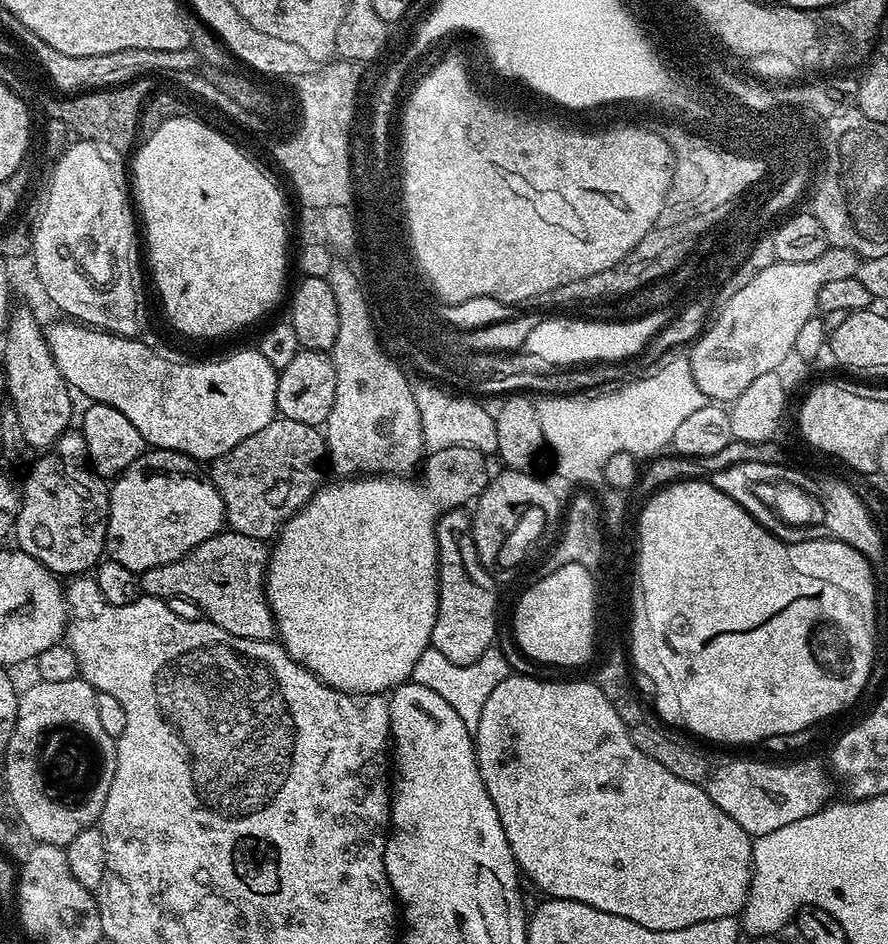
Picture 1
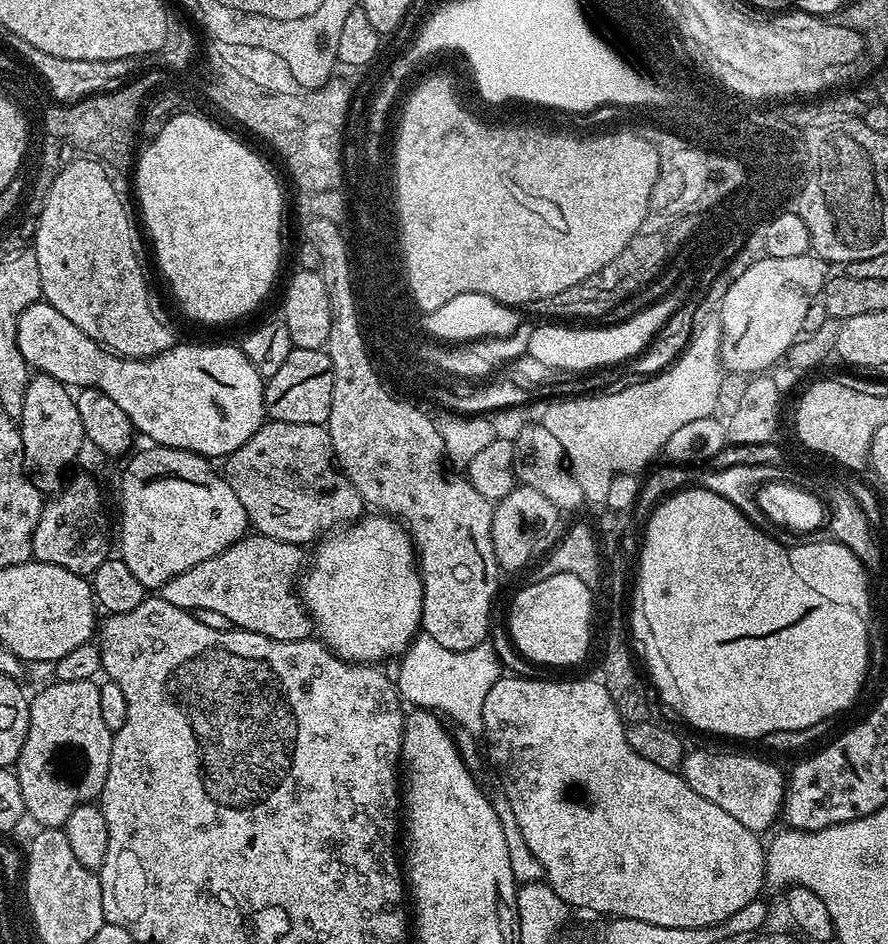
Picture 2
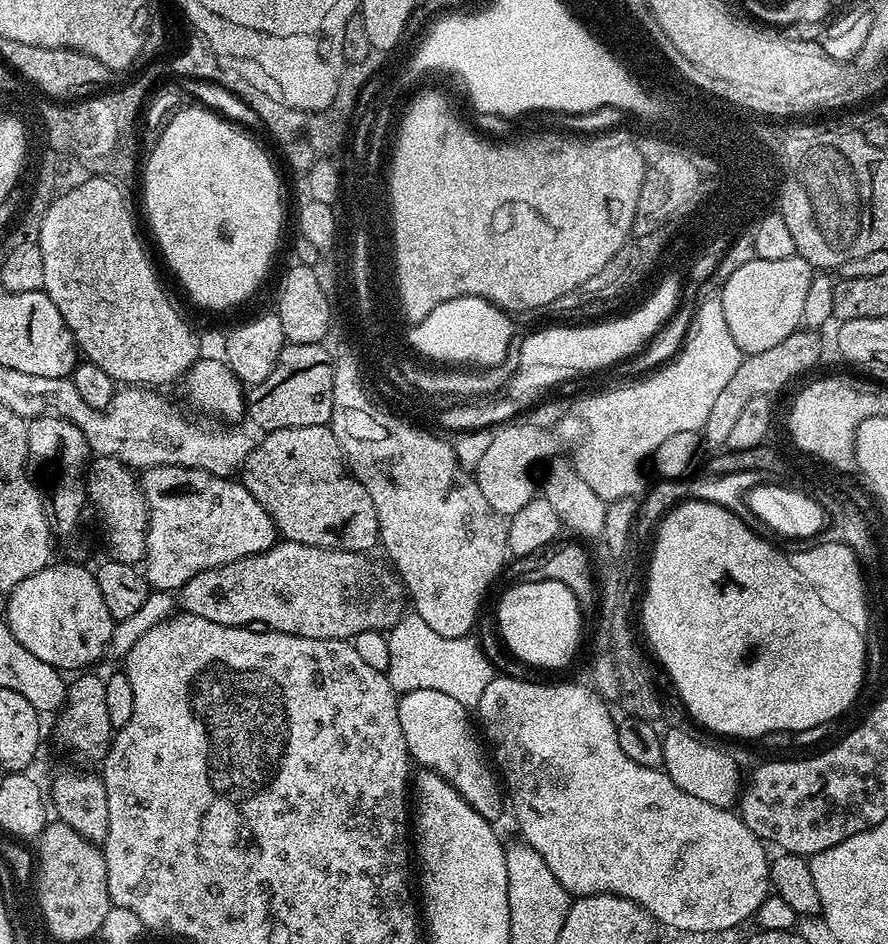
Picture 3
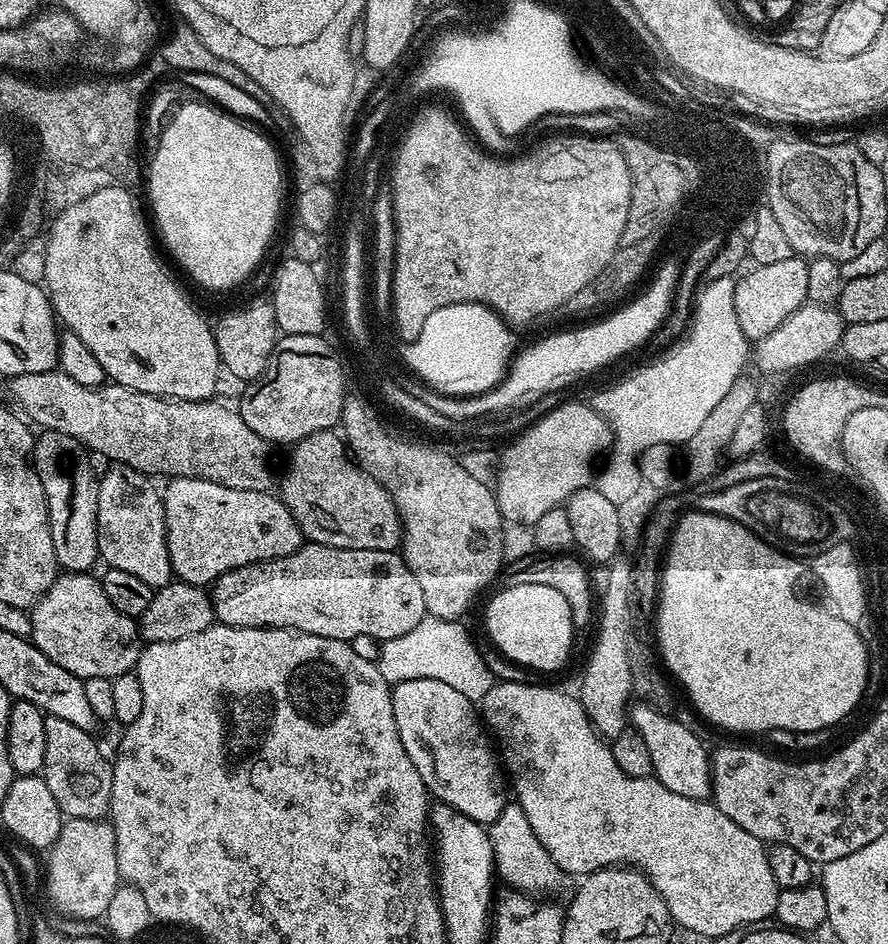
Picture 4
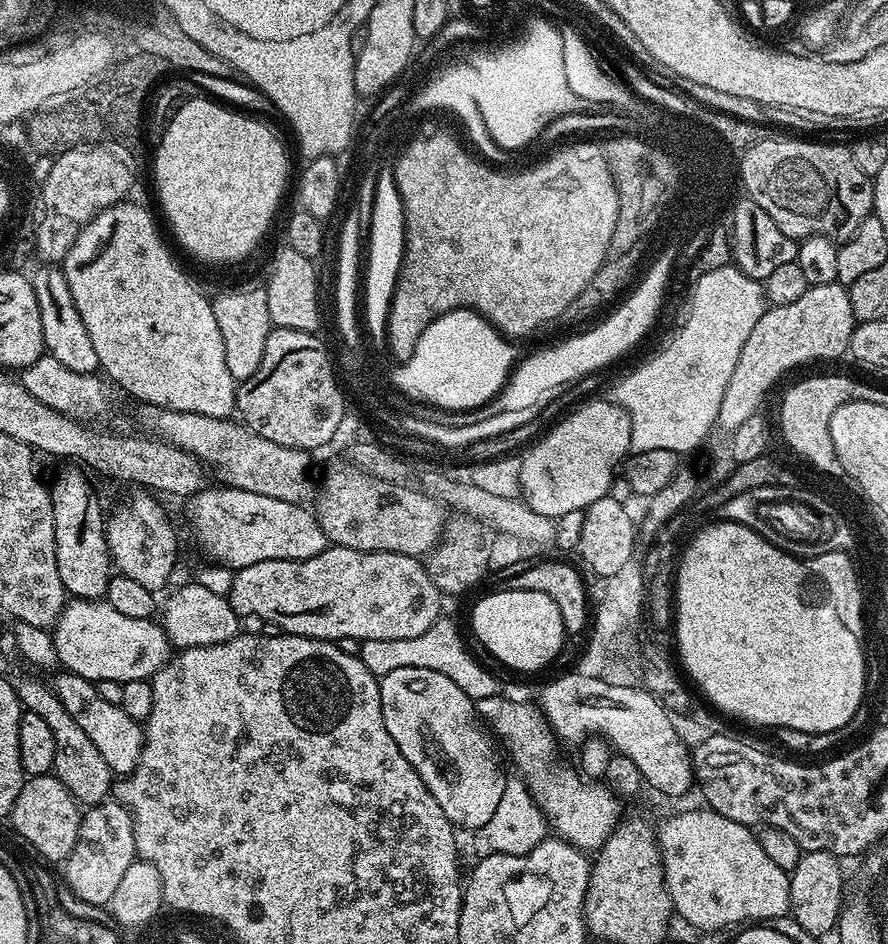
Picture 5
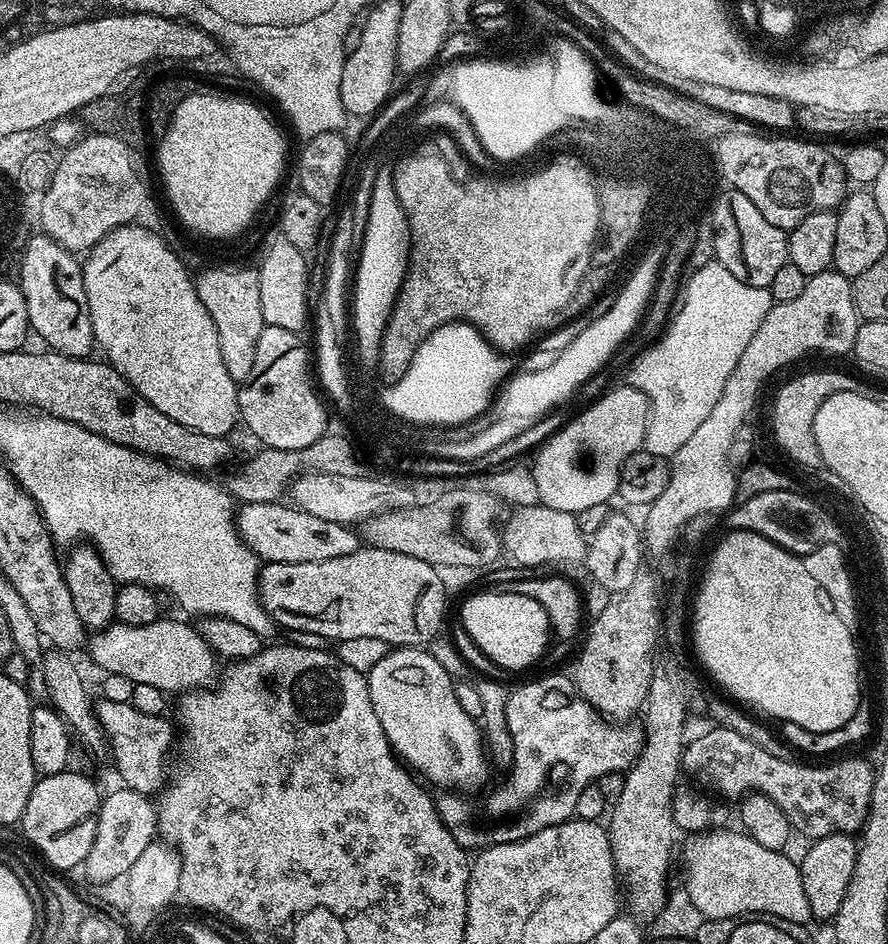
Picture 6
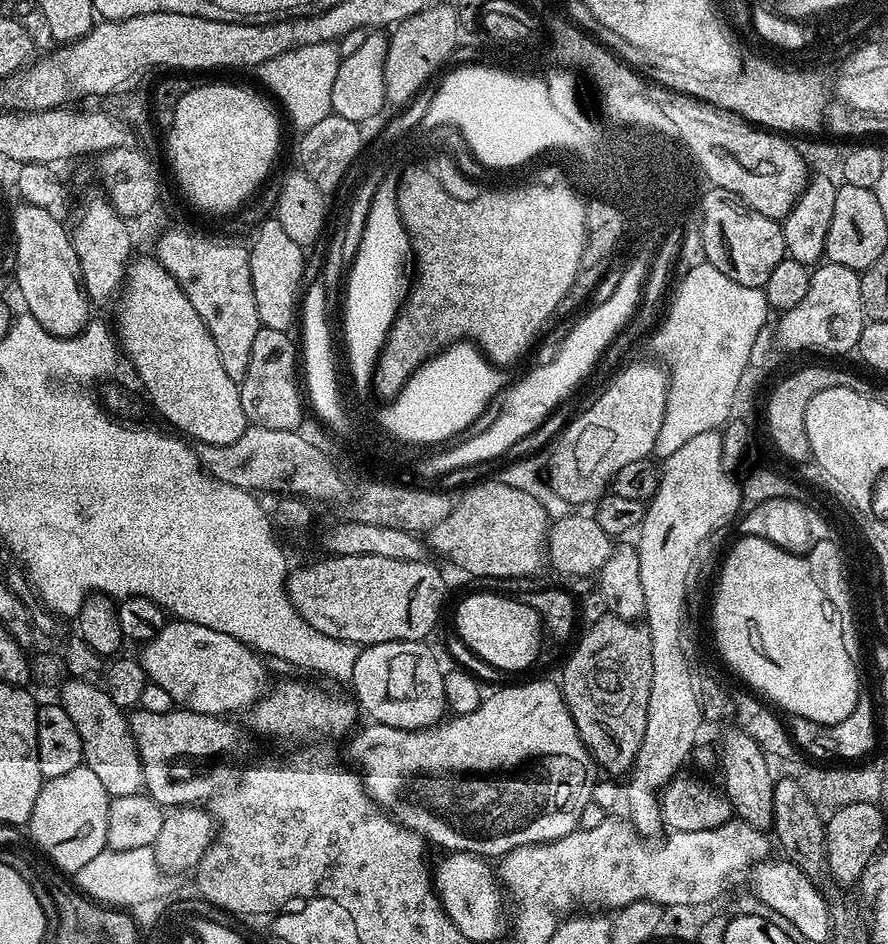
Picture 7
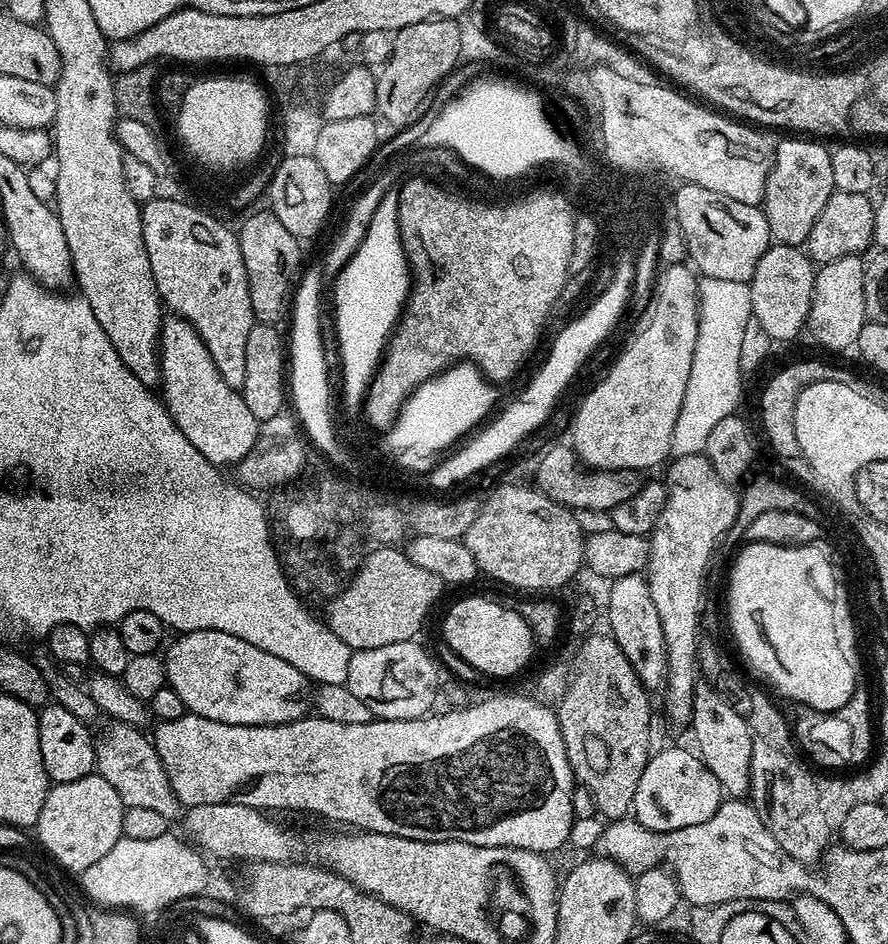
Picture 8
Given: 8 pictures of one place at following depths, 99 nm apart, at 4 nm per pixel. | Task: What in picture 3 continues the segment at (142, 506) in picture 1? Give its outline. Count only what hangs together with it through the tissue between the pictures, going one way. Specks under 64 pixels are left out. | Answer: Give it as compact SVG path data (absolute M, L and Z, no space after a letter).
M162 465L143 469L138 481L148 504L148 533L142 571L148 579L149 589L175 593L186 582L190 582L194 574L202 574L202 570L265 552L278 543L278 533L270 514L266 514L266 510L258 506L258 498L254 498L254 494L250 494L250 490L246 490L243 483L235 479L218 477L204 469Z

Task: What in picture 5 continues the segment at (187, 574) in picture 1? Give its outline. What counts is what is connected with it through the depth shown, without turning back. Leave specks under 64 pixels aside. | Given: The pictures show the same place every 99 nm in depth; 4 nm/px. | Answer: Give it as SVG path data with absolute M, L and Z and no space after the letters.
M329 546L322 550L322 554L314 554L314 558L305 560L267 560L266 562L254 562L254 566L246 566L239 569L232 577L232 585L226 594L230 606L236 611L240 618L246 616L257 616L260 620L269 620L273 629L289 636L308 636L312 640L331 640L333 642L348 642L344 640L377 640L378 638L418 638L425 630L430 630L436 620L441 619L440 599L442 593L434 586L427 567L417 557L406 554L394 554L393 552L359 552L339 546Z

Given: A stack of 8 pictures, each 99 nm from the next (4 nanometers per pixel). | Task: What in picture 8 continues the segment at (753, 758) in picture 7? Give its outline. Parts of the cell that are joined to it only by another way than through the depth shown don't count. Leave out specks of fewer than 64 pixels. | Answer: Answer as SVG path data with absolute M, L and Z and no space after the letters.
M705 682L697 683L692 699L692 732L696 735L695 747L705 766L718 778L720 787L732 798L740 798L749 791L751 782L751 750L753 738L746 722L722 693Z

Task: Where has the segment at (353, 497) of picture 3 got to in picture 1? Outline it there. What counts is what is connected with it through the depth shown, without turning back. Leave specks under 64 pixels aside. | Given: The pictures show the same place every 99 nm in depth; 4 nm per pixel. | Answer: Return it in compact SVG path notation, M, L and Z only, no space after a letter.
M280 416L271 420L266 426L262 426L258 434L250 434L250 438L242 438L242 442L234 446L234 450L211 461L210 479L222 498L227 527L238 534L246 534L246 538L258 538L268 542L322 486L322 481L325 479L324 468L326 472L326 445L323 431L317 425L294 422L290 418Z

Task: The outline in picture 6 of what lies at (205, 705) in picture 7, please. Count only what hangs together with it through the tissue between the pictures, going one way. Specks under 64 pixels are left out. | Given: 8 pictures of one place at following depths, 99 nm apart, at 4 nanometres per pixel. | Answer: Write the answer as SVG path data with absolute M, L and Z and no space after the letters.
M161 618L150 622L150 626L126 626L119 622L113 622L107 628L97 631L92 641L86 644L86 652L92 655L92 660L98 667L104 668L107 674L122 674L122 678L130 678L136 684L146 686L158 686L166 694L183 694L199 689L211 683L217 675L218 656L211 645L204 640L203 634L195 627L183 624L180 620L167 620Z

